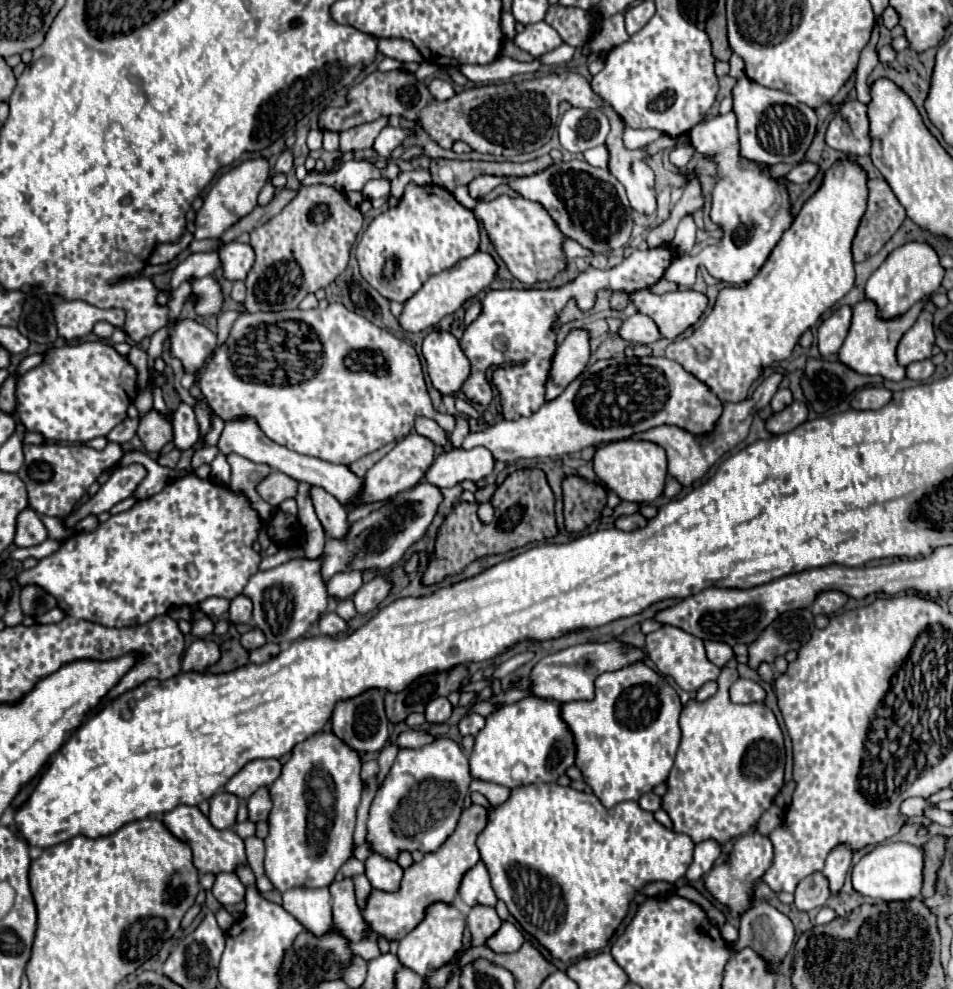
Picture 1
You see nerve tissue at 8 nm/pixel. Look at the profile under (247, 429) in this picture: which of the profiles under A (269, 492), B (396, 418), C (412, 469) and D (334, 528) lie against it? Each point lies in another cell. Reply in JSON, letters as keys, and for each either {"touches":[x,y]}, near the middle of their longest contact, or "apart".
{"A":{"touches":[285,474]},"B":{"touches":[285,446]},"C":{"touches":[361,487]},"D":{"touches":[330,494]}}

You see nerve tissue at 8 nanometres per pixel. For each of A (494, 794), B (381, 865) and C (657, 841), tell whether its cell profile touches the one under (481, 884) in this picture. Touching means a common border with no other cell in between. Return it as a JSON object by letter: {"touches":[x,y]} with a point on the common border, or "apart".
{"A":"apart","B":"apart","C":{"touches":[489,878]}}

